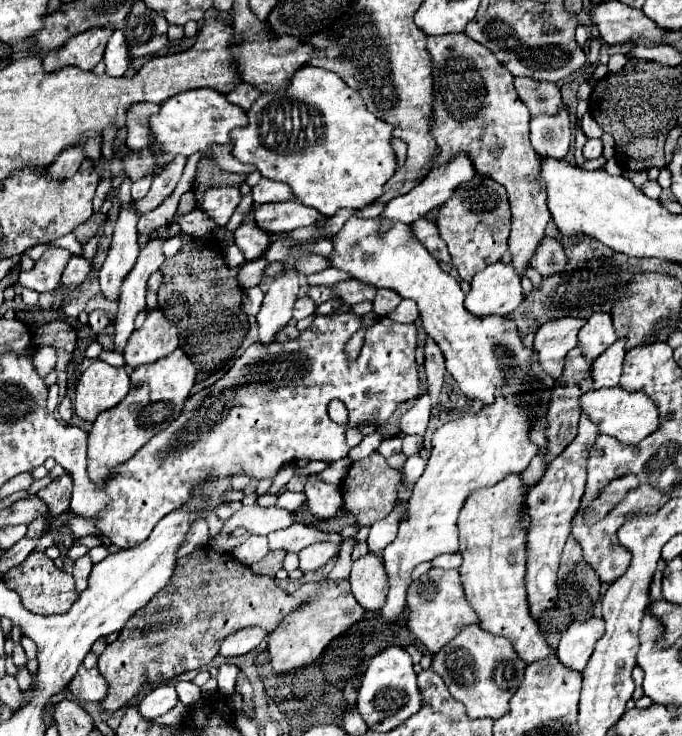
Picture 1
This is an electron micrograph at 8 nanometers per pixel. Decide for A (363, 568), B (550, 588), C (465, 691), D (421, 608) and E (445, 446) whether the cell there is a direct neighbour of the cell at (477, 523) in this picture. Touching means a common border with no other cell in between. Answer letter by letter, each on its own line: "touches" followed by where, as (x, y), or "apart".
A: apart
B: touches (525, 575)
C: touches (506, 639)
D: touches (465, 597)
E: touches (468, 495)

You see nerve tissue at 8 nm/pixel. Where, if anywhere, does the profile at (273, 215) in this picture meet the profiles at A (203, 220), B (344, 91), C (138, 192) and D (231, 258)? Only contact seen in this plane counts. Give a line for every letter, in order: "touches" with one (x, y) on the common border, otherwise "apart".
A: apart
B: touches (310, 206)
C: apart
D: apart

